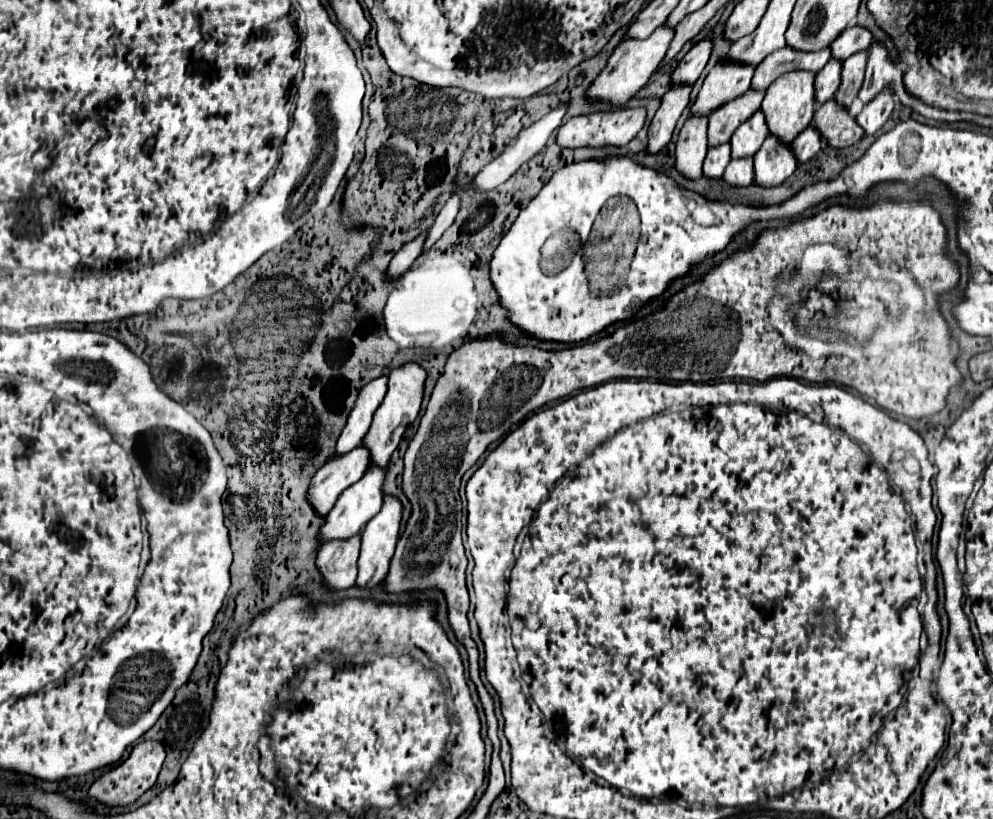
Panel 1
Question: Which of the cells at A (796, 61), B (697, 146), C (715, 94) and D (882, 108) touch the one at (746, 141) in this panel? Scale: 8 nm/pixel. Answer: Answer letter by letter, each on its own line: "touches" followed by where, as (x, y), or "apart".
A: apart
B: apart
C: apart
D: apart

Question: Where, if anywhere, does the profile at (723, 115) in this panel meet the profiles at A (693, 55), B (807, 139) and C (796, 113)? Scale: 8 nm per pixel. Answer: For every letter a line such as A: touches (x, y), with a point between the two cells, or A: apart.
A: apart
B: apart
C: touches (761, 101)

